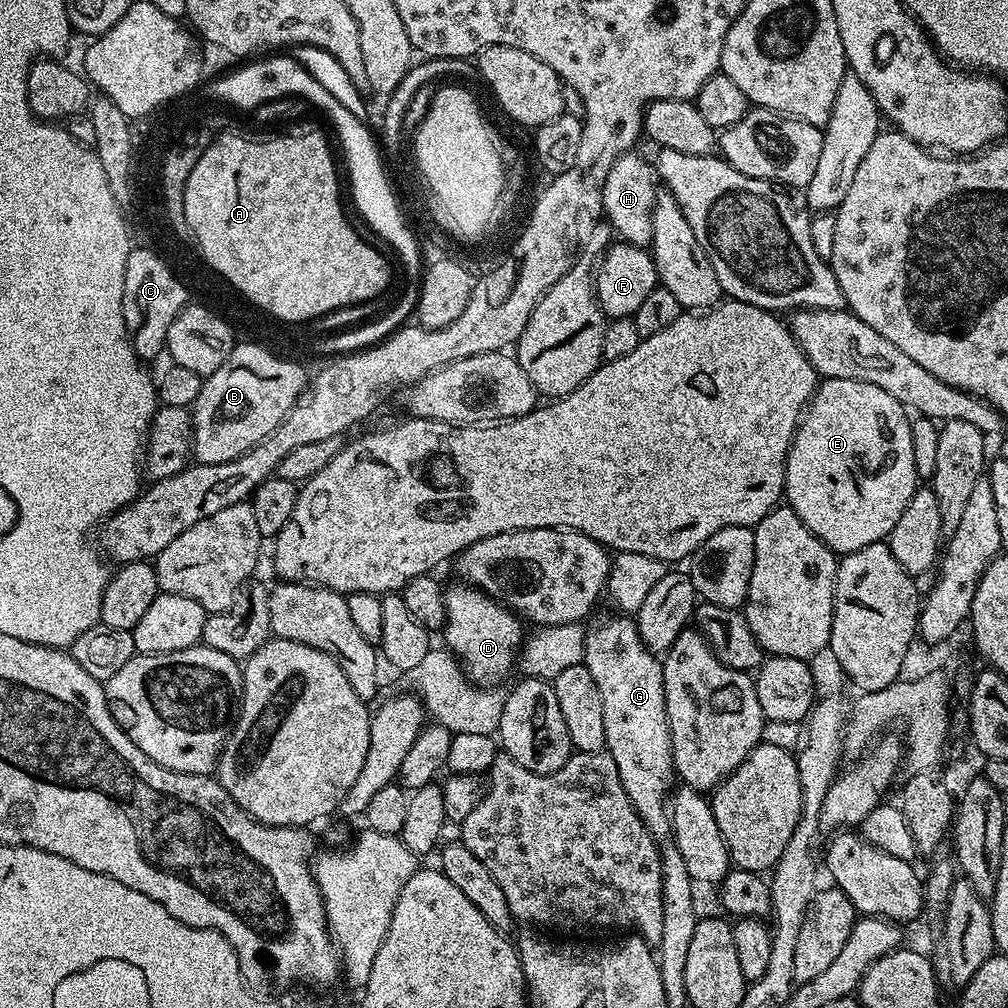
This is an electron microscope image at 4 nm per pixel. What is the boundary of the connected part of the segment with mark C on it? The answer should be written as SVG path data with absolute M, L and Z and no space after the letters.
M136 247L129 251L126 258L122 310L132 337L132 345L141 361L149 362L159 352L165 351L170 322L174 322L176 315L184 309L182 302L186 288L173 272L171 263L167 259L164 261L158 253L151 252L148 248Z

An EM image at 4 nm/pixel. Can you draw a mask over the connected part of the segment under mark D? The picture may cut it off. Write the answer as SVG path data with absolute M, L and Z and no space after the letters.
M467 582L455 583L444 588L443 643L473 681L491 685L491 680L502 679L517 661L526 640L525 625L511 608L505 608L480 588L473 588Z

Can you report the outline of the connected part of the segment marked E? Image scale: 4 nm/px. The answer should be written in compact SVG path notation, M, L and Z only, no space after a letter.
M846 378L819 381L788 448L784 496L787 507L792 508L802 522L806 522L808 529L830 551L847 554L862 550L862 546L887 541L898 518L902 518L902 510L906 510L918 487L911 425L912 420L904 405L890 398L886 390L870 386L870 382L854 382Z

